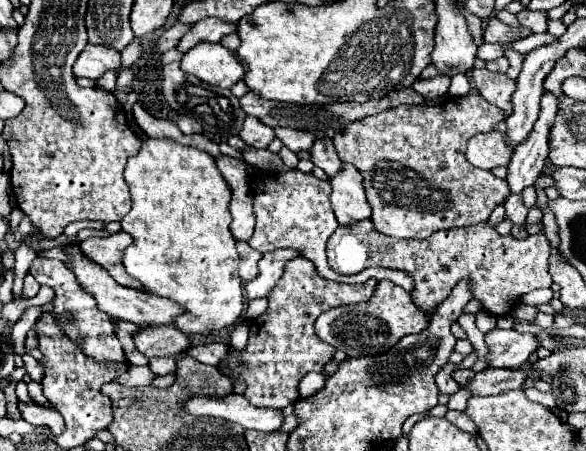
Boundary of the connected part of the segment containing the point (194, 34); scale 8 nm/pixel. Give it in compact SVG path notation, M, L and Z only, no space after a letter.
M205 18L201 22L197 22L187 36L183 36L183 40L179 42L179 50L187 52L193 46L201 44L201 42L221 42L223 36L237 32L237 24L233 22L225 22L225 20L217 20L217 18Z

